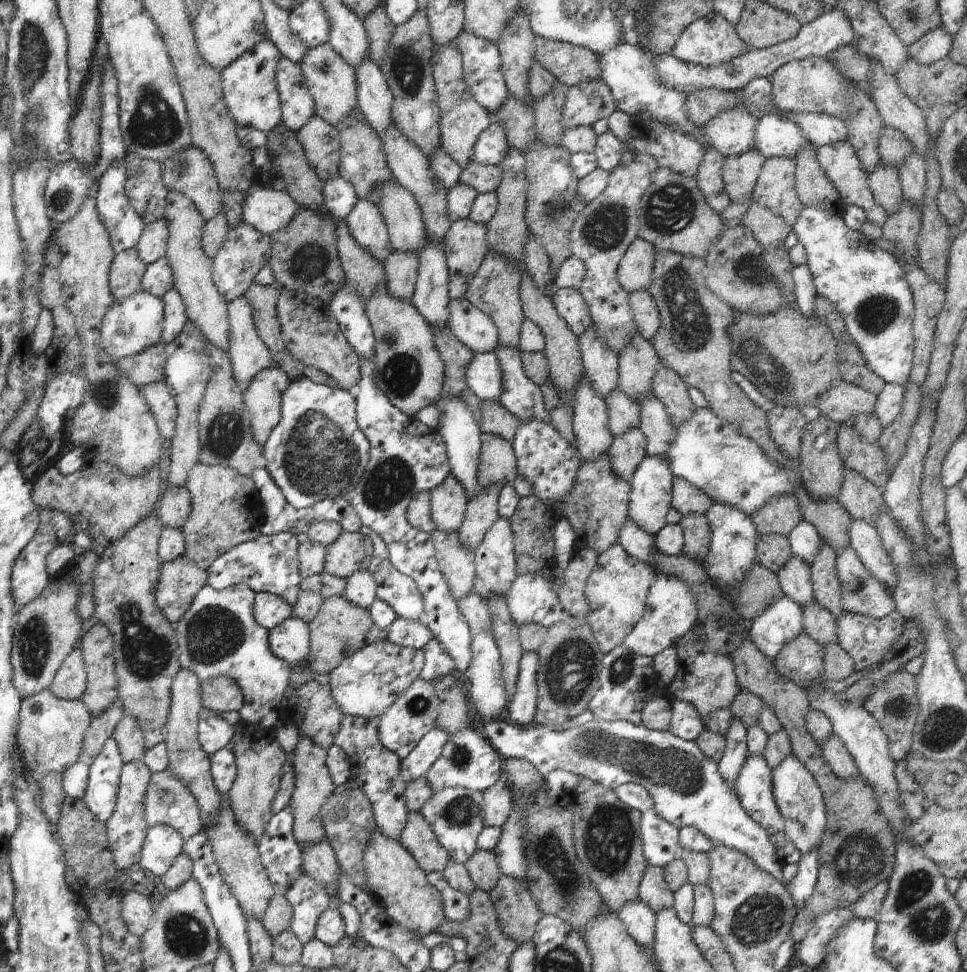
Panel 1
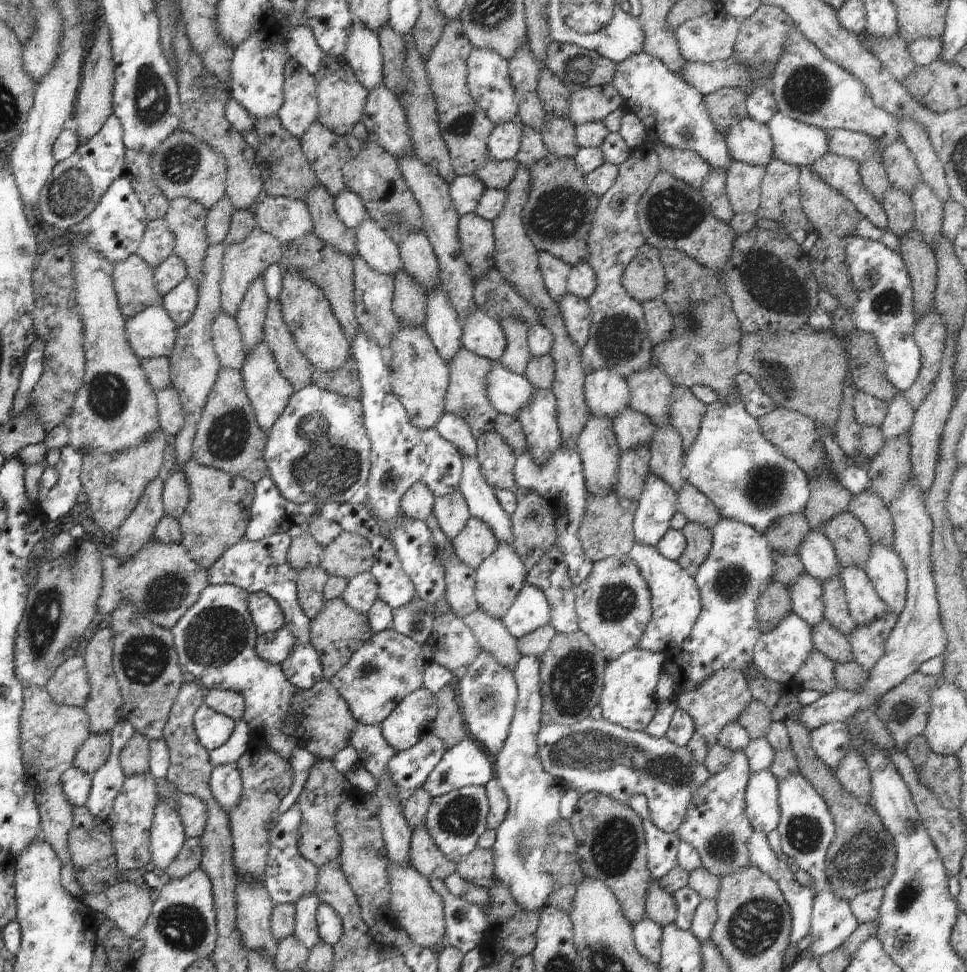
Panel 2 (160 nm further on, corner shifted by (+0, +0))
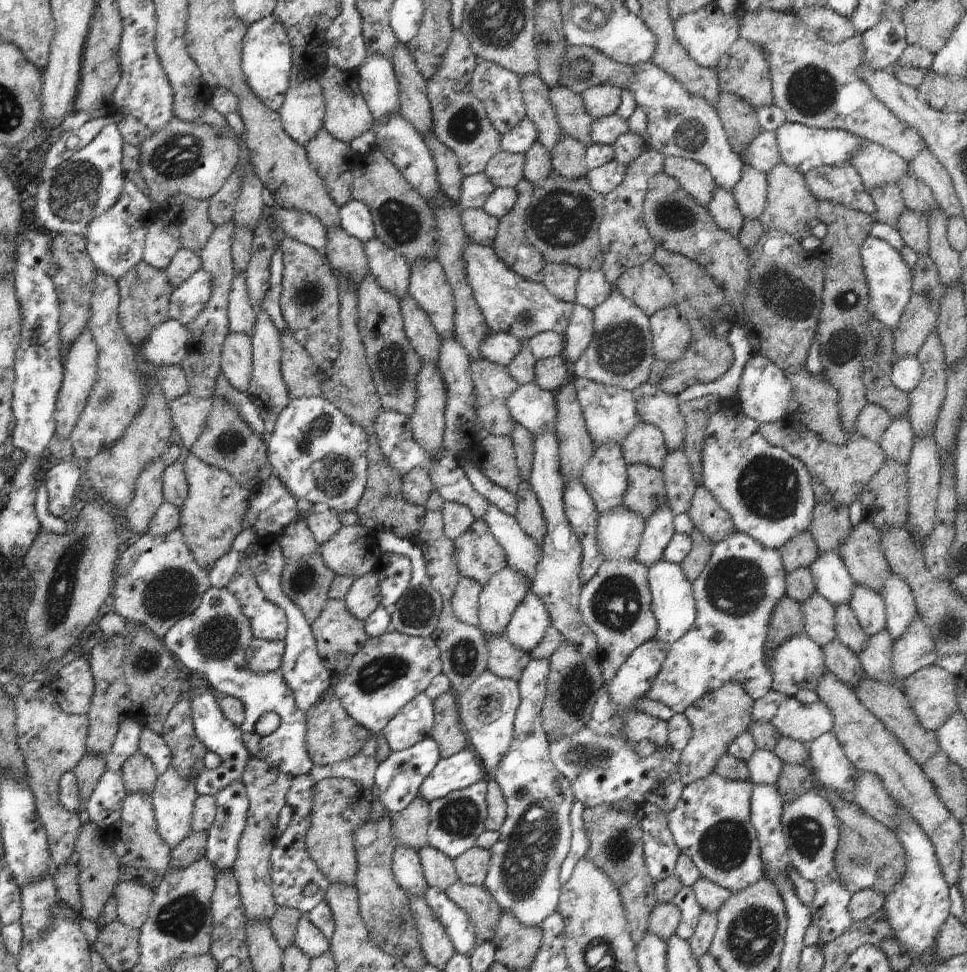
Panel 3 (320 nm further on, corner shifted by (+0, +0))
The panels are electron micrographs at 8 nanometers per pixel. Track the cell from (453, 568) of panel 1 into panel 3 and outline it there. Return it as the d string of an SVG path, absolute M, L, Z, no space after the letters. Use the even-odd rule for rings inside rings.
M460 576L451 598L454 614L459 621L475 627L479 624L479 594L482 587L479 582Z

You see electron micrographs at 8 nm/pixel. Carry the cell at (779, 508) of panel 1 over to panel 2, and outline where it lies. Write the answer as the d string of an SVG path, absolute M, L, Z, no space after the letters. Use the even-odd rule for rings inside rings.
M800 513L779 519L776 526L765 532L765 537L774 552L798 555L810 530L805 513Z

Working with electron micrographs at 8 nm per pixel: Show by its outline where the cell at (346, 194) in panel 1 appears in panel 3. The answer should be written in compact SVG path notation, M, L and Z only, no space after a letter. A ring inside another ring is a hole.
M348 201L339 207L341 227L354 238L365 243L375 236L373 218L369 209L363 202Z

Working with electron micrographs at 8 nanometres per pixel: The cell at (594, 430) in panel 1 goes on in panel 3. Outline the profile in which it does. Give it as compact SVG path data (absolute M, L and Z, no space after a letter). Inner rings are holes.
M615 442L595 448L580 479L599 513L623 504L628 488L627 465L621 446Z

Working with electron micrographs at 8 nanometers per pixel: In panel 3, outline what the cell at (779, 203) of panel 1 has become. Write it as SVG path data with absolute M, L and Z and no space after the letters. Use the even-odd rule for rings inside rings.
M784 163L776 165L767 174L767 201L760 222L766 229L787 232L797 241L812 236L814 226L820 223L817 215L817 200L808 190L804 175Z

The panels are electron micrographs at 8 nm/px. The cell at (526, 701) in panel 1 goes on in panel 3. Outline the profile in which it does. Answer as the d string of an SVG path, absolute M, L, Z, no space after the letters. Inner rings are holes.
M530 659L518 680L519 705L513 722L513 739L492 776L504 795L507 815L504 824L498 830L498 842L489 850L491 861L482 884L498 903L501 912L510 913L515 920L527 927L540 926L547 916L557 911L561 895L559 872L571 847L572 829L569 814L576 802L570 782L554 768L550 760L550 741L542 729L541 710L546 696L549 670L549 659Z

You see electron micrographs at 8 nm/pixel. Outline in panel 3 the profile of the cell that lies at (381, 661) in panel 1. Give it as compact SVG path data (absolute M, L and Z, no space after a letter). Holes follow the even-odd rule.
M398 631L384 633L376 638L369 638L364 646L354 654L348 668L331 676L331 689L334 696L342 703L344 710L358 724L371 730L374 735L382 734L384 727L398 711L415 696L425 692L431 680L442 673L440 651L430 637L411 637Z

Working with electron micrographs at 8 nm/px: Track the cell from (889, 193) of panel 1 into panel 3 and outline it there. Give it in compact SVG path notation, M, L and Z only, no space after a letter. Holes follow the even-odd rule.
M906 208L900 215L896 226L905 246L910 247L918 257L929 256L927 219L922 213Z

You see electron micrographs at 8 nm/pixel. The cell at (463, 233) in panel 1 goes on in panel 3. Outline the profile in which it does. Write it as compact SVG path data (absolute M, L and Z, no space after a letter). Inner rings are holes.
M462 209L460 213L468 240L492 248L498 232L499 219L486 213L484 209Z

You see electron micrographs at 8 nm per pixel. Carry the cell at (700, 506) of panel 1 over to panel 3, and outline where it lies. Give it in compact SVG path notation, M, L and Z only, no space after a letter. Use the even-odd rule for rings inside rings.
M704 486L697 487L695 490L688 516L692 519L695 528L714 544L722 542L726 537L738 531L730 515Z

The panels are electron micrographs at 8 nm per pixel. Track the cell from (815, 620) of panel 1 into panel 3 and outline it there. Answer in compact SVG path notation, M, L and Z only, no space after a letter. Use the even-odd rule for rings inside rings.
M838 638L822 648L828 672L835 674L836 678L854 690L854 686L866 676L859 656L844 646Z

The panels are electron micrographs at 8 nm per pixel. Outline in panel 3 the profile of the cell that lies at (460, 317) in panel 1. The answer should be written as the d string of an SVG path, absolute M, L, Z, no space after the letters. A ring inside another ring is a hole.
M491 332L481 344L484 359L507 367L521 351L521 340L508 333Z

